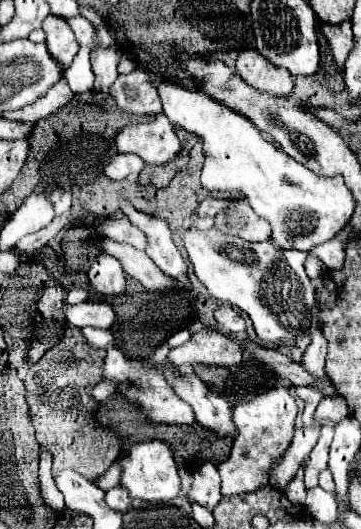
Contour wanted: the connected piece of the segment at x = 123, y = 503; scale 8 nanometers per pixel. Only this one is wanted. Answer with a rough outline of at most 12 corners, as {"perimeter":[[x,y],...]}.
{"perimeter":[[121,487],[105,491],[105,501],[115,511],[127,511],[131,499]]}

